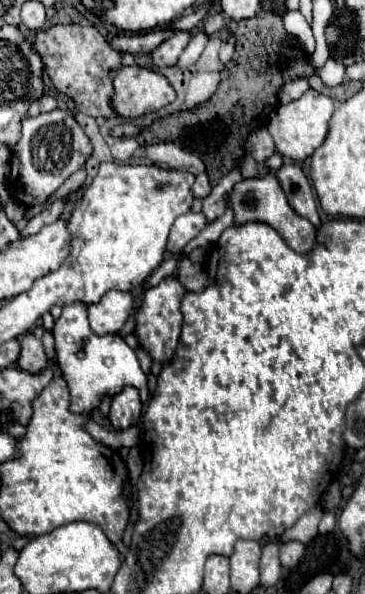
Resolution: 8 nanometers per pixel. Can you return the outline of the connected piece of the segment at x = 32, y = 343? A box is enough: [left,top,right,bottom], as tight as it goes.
[19,335,47,375]

